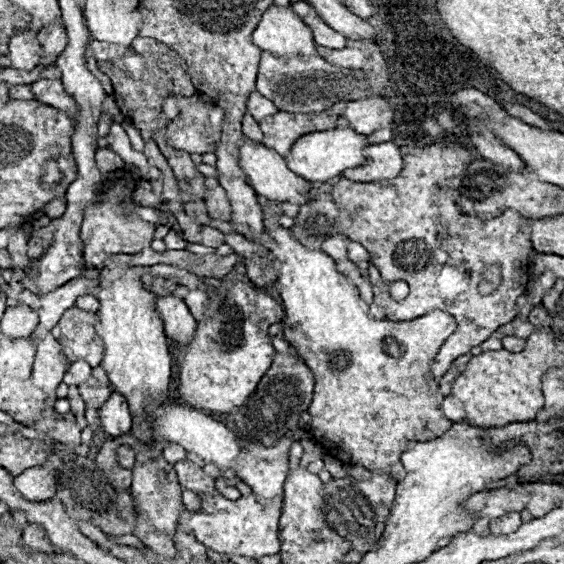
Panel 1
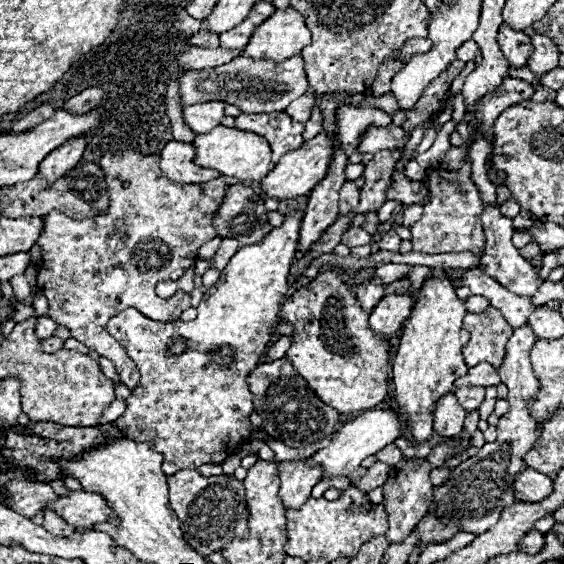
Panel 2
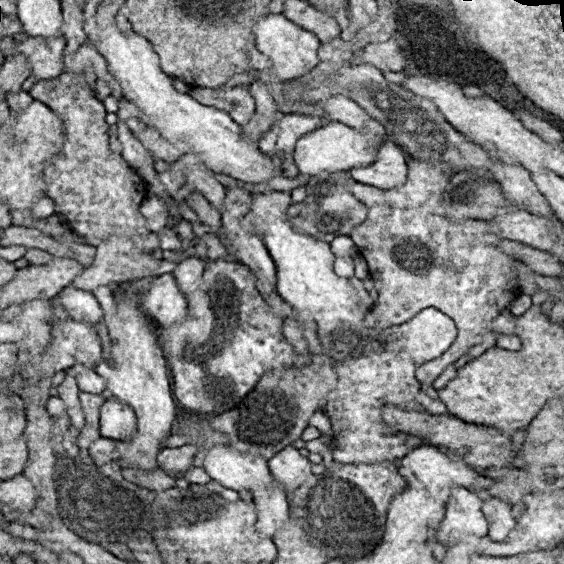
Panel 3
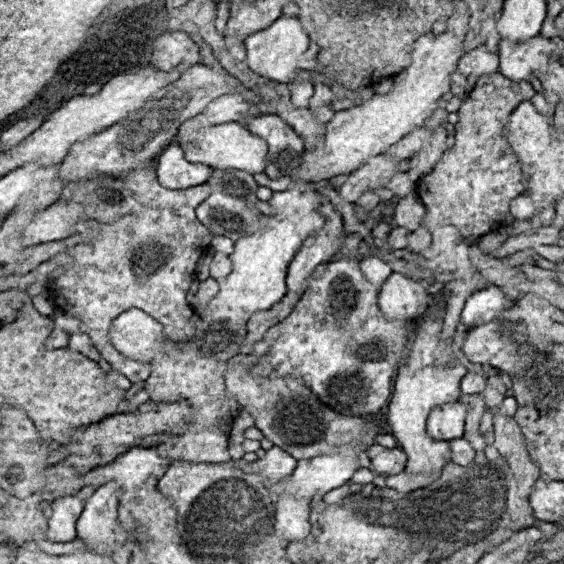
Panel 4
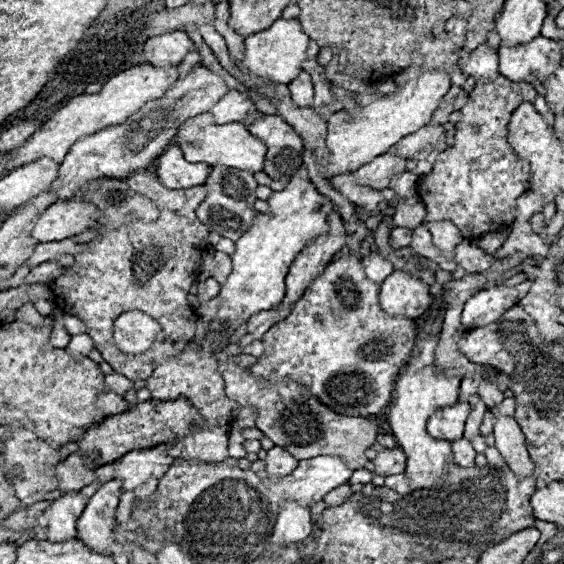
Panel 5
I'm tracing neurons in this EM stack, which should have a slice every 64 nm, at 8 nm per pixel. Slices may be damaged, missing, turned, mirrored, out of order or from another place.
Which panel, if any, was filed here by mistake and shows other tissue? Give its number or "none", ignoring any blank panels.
none

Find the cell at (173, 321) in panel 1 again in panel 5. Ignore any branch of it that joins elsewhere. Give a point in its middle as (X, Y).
(403, 293)

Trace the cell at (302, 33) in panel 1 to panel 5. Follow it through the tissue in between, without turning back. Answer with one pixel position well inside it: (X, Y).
(276, 56)

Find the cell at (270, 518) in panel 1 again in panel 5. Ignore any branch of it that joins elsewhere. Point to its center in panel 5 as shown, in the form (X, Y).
(378, 531)

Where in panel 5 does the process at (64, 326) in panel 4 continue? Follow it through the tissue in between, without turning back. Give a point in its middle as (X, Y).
(76, 327)

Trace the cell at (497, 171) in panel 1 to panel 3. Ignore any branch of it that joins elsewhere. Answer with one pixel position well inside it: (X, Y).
(469, 196)

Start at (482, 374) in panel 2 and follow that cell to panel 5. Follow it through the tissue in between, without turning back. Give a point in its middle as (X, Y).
(468, 388)

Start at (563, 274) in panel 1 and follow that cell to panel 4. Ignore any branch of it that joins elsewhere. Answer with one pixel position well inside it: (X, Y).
(33, 257)

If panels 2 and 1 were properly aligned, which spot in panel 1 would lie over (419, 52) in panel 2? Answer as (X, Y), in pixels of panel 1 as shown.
(144, 52)

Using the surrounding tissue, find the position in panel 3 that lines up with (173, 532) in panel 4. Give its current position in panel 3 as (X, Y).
(390, 532)

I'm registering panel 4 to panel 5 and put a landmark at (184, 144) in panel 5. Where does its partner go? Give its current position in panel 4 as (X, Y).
(184, 144)

